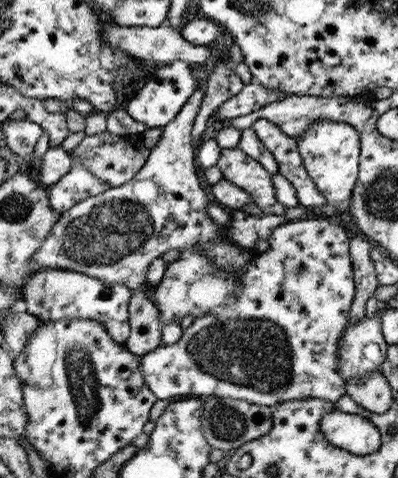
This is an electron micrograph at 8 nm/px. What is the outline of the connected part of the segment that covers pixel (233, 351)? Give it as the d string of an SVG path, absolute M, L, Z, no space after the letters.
M298 219L287 221L283 226L272 230L267 242L270 247L253 255L253 261L245 266L240 277L240 292L236 302L229 306L213 309L205 316L195 317L192 325L182 332L182 337L171 346L158 346L151 353L140 355L141 367L147 386L156 394L158 400L167 400L175 396L190 398L209 398L211 396L247 401L261 406L281 405L286 401L306 400L309 398L324 399L331 403L340 401L347 394L347 382L339 371L339 342L350 320L349 313L356 296L355 270L351 259L351 239L343 227L336 226L326 219Z

